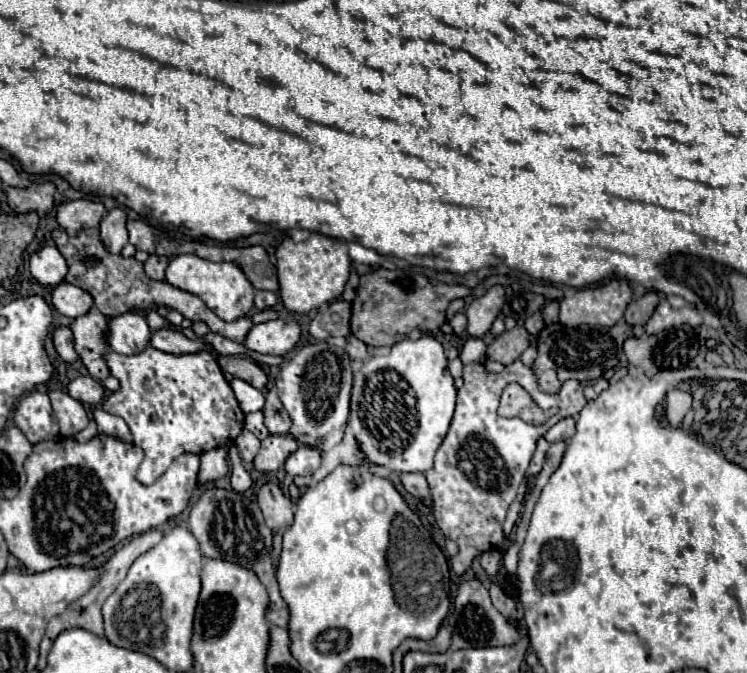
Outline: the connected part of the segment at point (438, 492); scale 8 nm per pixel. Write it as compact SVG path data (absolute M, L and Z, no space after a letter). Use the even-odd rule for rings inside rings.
M521 361L507 365L505 371L497 375L489 373L479 363L471 363L463 367L463 379L465 385L457 393L457 409L451 421L451 429L435 455L433 469L425 473L433 497L435 521L445 537L455 541L461 549L451 559L451 567L459 575L471 567L475 557L485 551L499 549L505 543L503 521L509 505L515 501L521 479L529 469L537 439L543 437L557 421L565 417L577 417L587 403L583 397L583 387L575 379L563 383L557 395L543 393L533 371ZM509 383L519 383L543 409L559 407L561 411L539 427L527 425L521 419L503 419L497 413L497 407L501 391Z

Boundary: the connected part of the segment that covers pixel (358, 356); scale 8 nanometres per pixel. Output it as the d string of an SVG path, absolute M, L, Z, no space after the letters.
M349 335L349 337L347 337L347 347L345 347L345 349L347 349L351 361L363 361L363 359L369 357L367 345L365 345L361 339L357 339L355 335Z

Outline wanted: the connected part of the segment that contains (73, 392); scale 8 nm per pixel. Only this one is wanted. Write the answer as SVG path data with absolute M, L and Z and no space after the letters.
M79 377L79 379L71 381L67 389L69 389L69 395L73 399L83 401L83 403L89 403L89 405L101 403L105 399L105 395L107 395L103 383L99 383L93 377Z

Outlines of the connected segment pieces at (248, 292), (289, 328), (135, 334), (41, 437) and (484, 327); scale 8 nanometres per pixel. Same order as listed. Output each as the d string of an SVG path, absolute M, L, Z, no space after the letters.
M179 255L171 259L165 279L177 289L201 297L201 301L205 301L205 305L215 311L215 315L219 315L223 321L235 321L239 317L245 317L253 307L255 289L235 263L213 263L197 255Z
M275 319L255 325L249 331L245 345L257 353L287 355L299 343L299 337L301 337L301 327L295 321Z
M123 313L109 321L107 343L113 351L121 355L137 355L145 351L149 339L151 339L151 329L143 315Z
M31 391L25 395L15 409L13 421L33 445L59 435L59 425L53 417L49 395L43 391Z
M493 285L483 297L477 297L467 307L467 319L469 319L469 335L481 337L491 329L491 323L499 315L501 307L505 303L505 291L501 285Z

